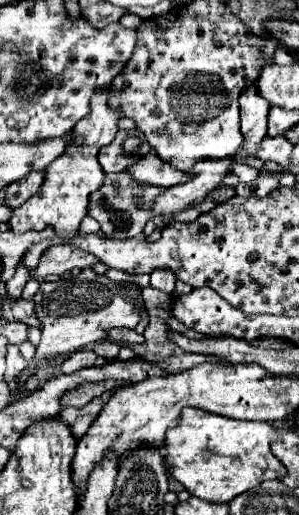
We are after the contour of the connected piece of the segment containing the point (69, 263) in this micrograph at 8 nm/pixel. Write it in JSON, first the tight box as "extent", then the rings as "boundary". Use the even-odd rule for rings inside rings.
{"extent":[32,245,98,277],"boundary":[[[58,245],[58,247],[50,247],[38,267],[32,271],[32,277],[54,277],[60,275],[64,271],[70,269],[86,269],[86,267],[94,267],[98,263],[98,259],[94,255],[90,255],[88,251],[82,251],[78,247],[72,245]]]}

